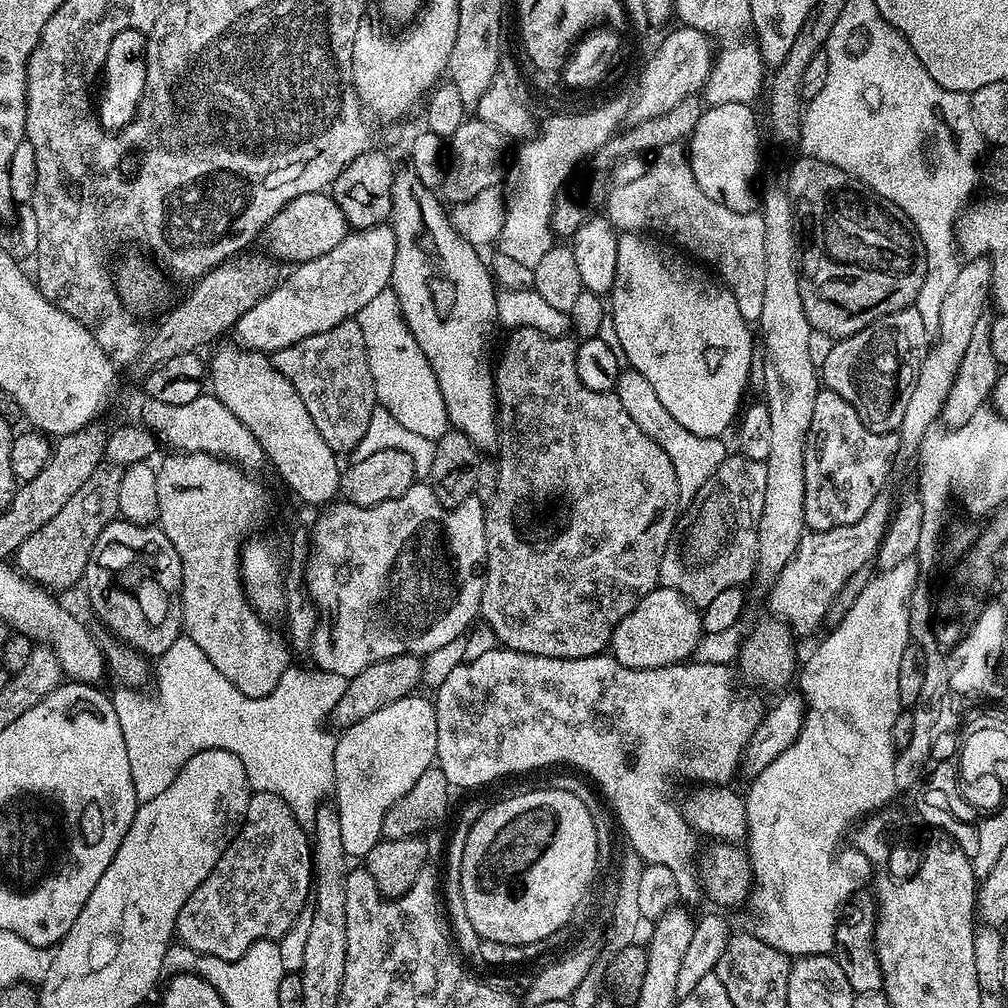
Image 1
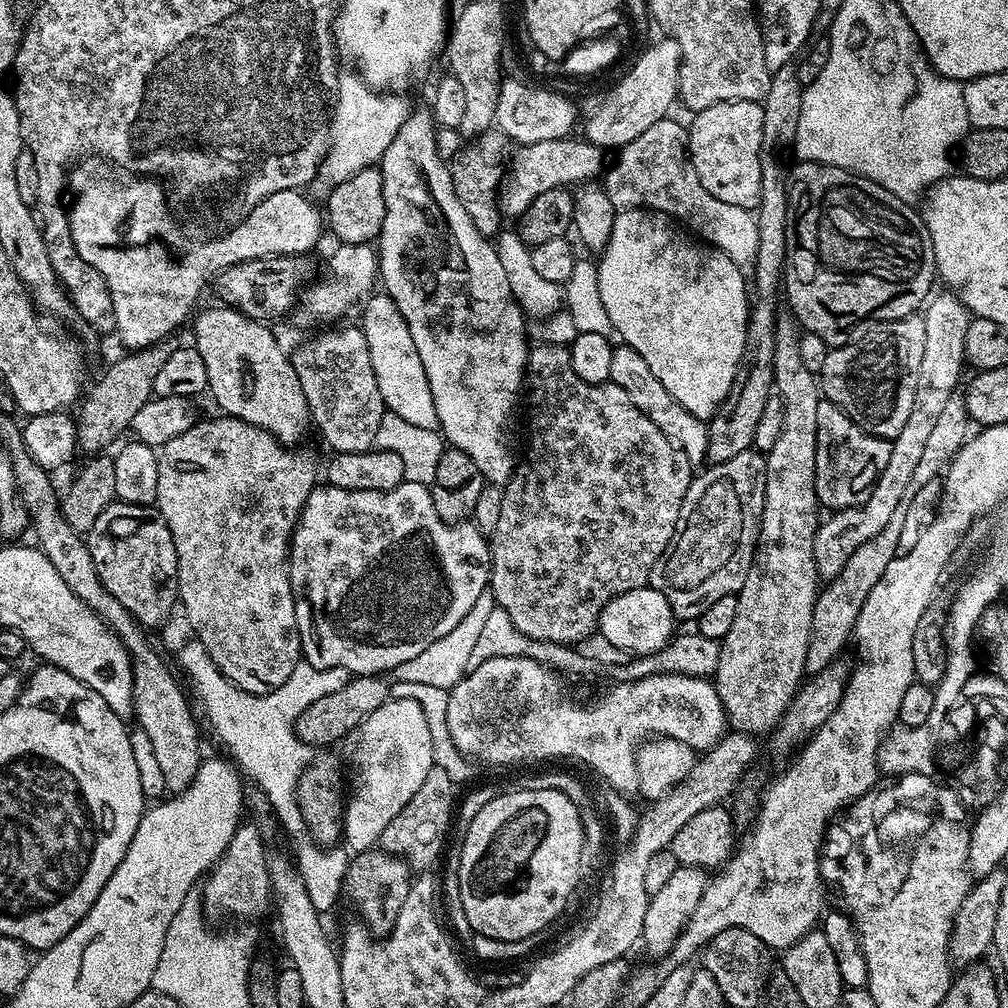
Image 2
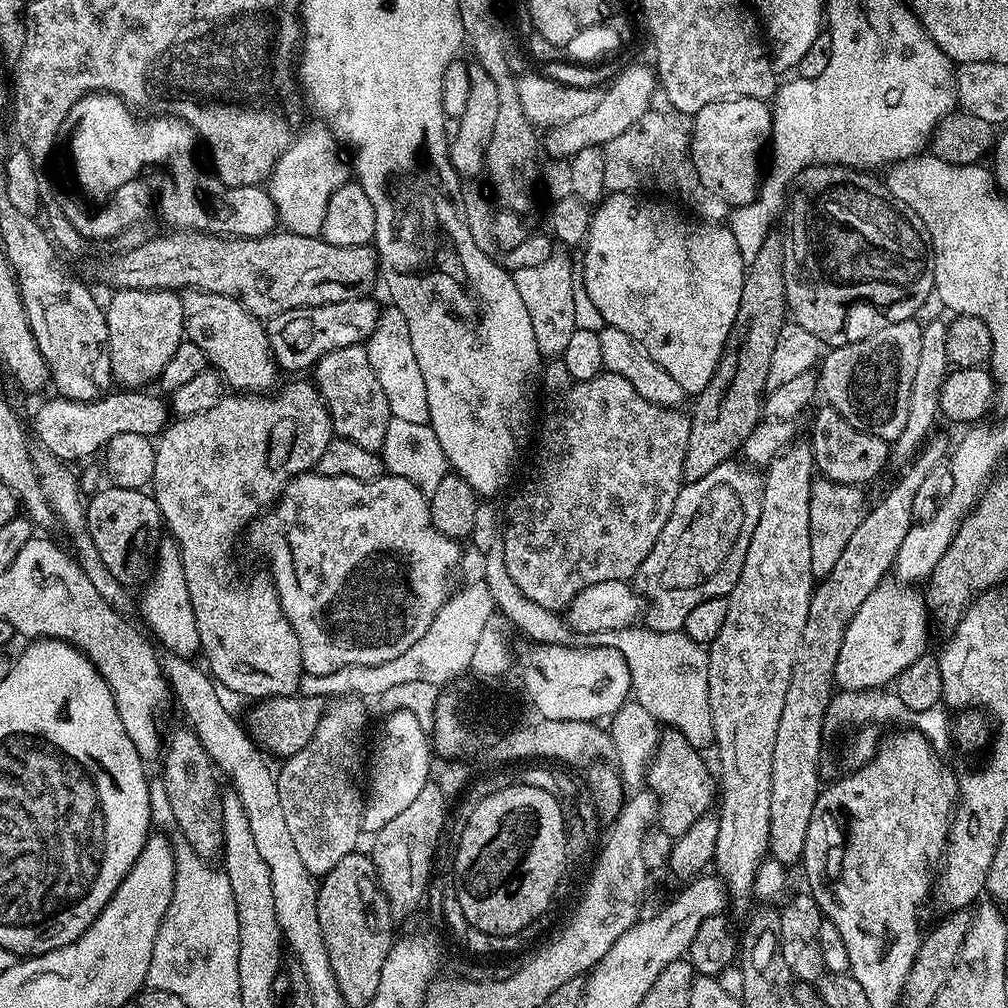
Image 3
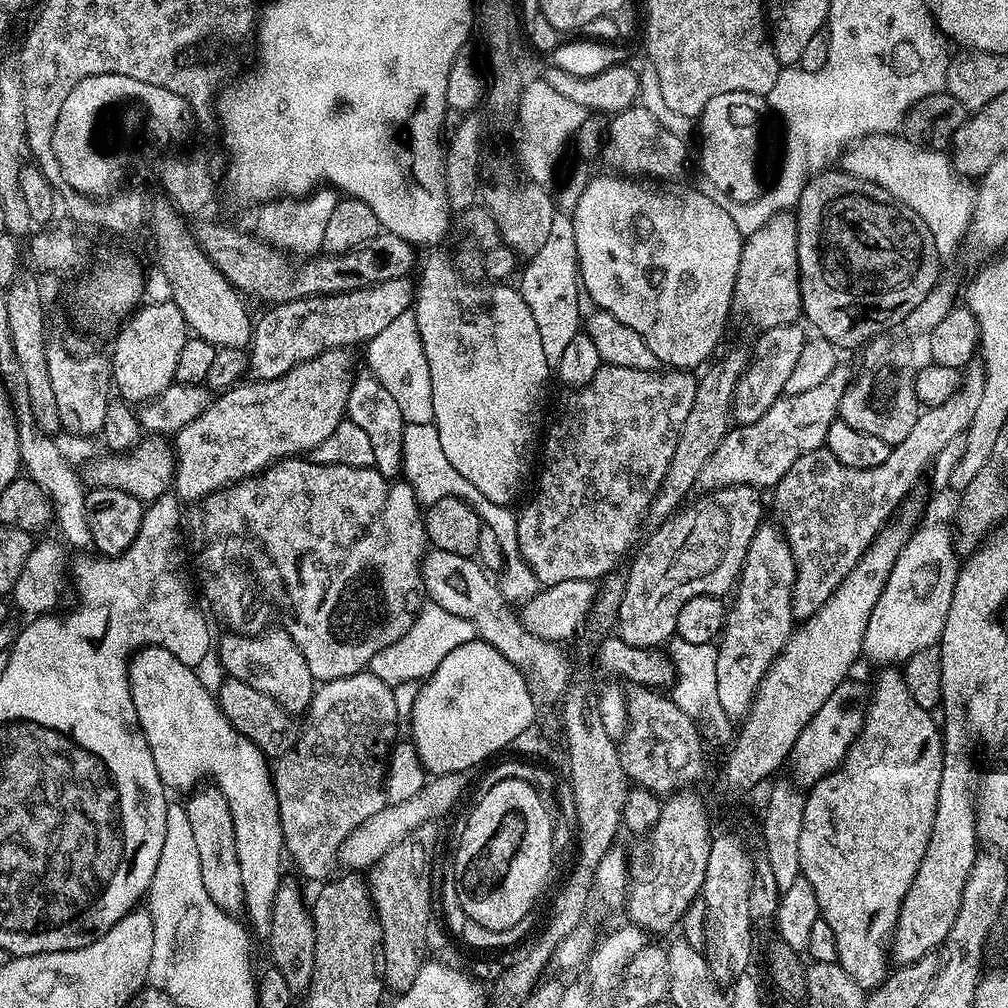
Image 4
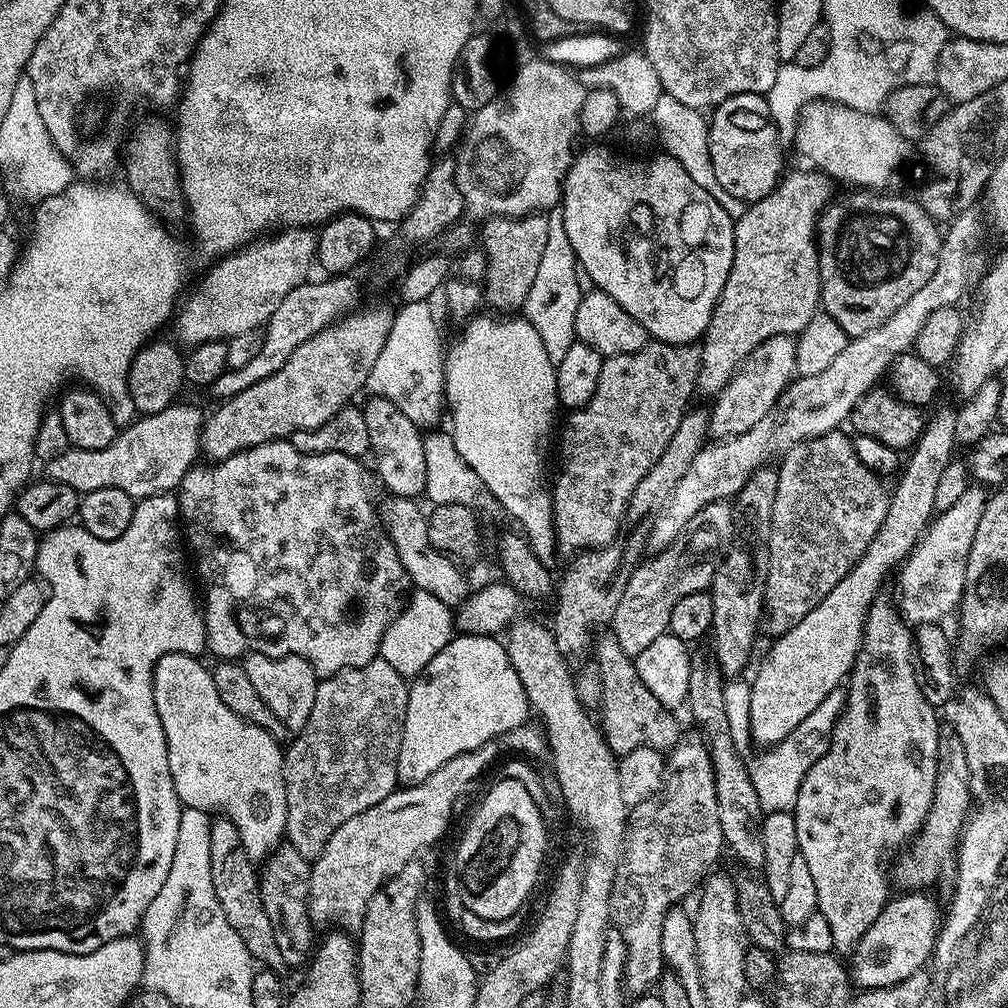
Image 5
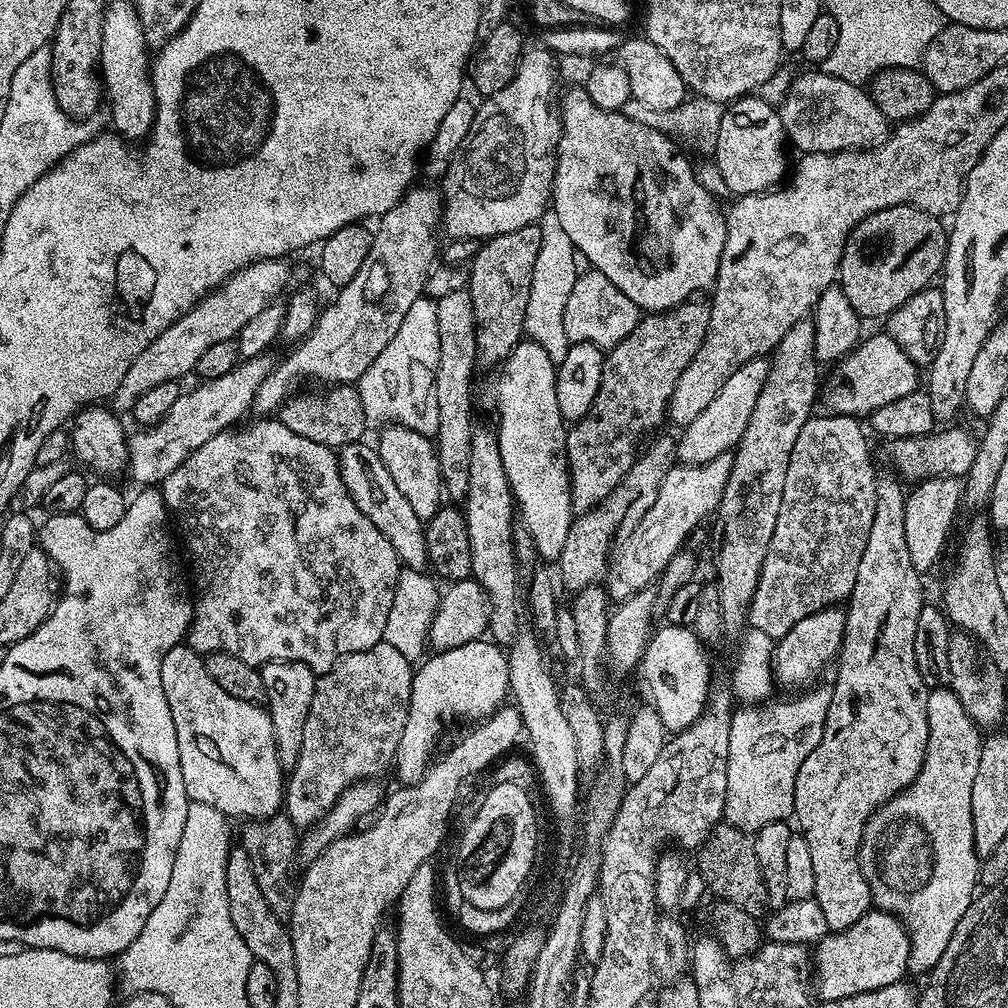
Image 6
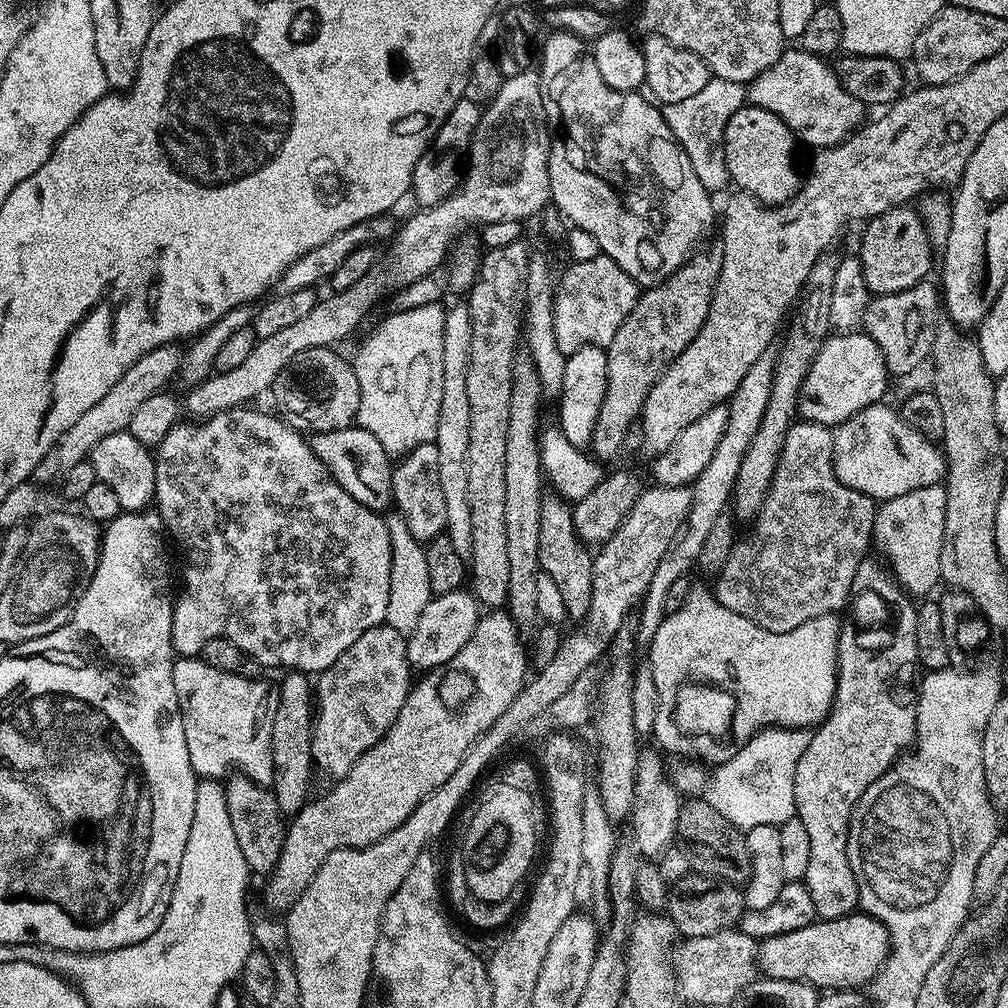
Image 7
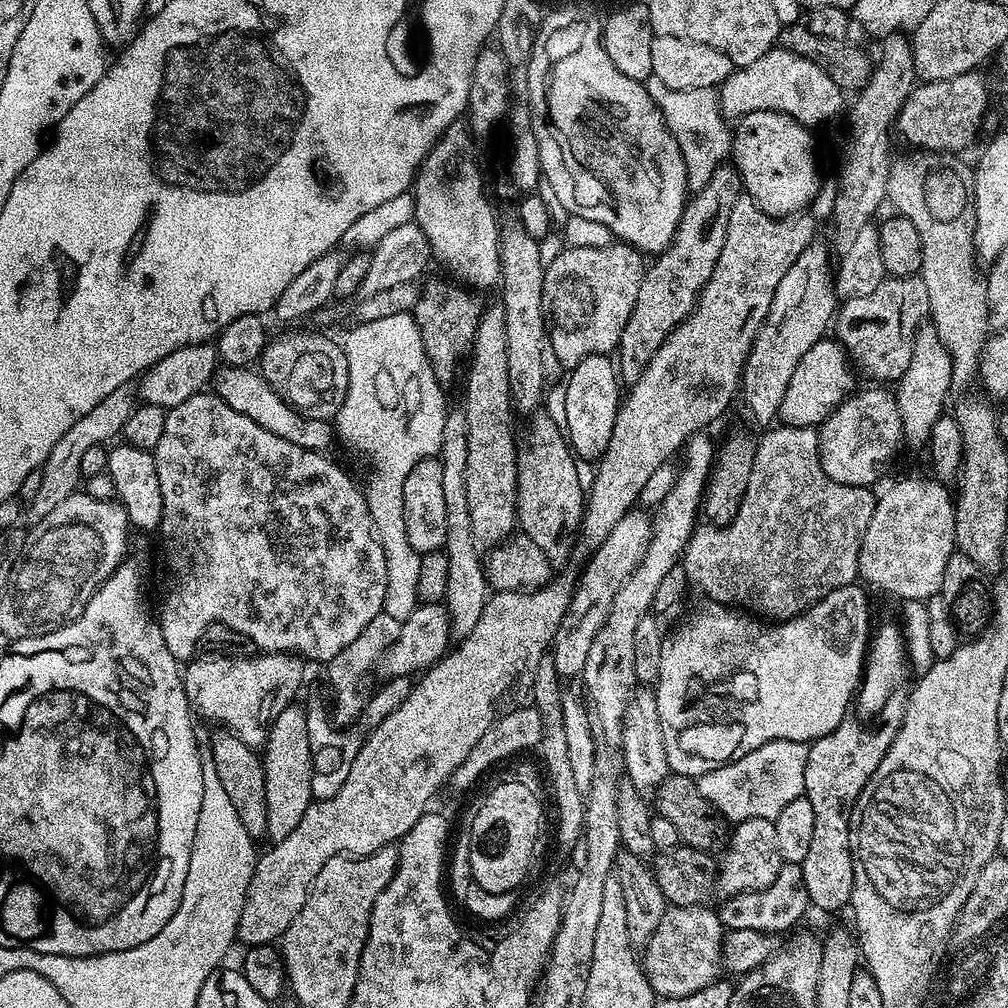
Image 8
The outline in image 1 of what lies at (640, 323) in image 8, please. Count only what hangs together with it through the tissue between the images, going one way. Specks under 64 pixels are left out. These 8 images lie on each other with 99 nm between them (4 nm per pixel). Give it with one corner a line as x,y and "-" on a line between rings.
513,328
507,335
508,341
501,352
499,349
498,359
494,364
500,458
497,490
484,509
486,558
479,619
494,632
503,647
515,652
563,660
599,656
611,645
618,622
622,622
622,618
626,618
626,614
634,610
636,603
660,584
662,554
666,554
666,546
678,527
678,517
682,512
678,478
674,478
674,466
670,458
666,458
666,450
662,450
662,446
658,446
654,438
638,430
638,422
634,422
634,418
630,418
630,414
622,410
622,402
615,391
599,392
582,386
576,373
576,358
570,354
567,339
544,336
533,328

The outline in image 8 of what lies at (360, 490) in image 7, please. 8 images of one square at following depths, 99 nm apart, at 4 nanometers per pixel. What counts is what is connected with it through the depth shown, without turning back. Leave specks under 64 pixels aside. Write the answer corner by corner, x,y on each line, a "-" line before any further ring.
228,365
221,367
213,377
212,386
215,393
228,406
233,407
238,414
245,415
262,429
270,431
270,434
275,434
278,438
285,439
286,442
293,443
294,446
314,449
315,452
326,452
330,450
328,448
331,446
332,440
334,444
336,435
331,421
310,418
308,415
301,414
273,390
261,373
249,367
240,368

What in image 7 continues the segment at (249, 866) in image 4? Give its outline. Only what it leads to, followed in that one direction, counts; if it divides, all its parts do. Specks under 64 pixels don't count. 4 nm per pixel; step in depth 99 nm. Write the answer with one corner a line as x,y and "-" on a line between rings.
181,656
174,659
174,690
178,694
178,706
182,710
182,730
186,730
186,750
190,750
190,766
196,771
197,777
205,780
217,780
232,773
239,773
248,780
261,786
271,785
274,778
274,758
272,757
272,727
274,726
274,710
278,710
279,695
274,694
274,688
264,681
264,678
249,678
239,676
236,672
226,672
210,666
204,660
194,656

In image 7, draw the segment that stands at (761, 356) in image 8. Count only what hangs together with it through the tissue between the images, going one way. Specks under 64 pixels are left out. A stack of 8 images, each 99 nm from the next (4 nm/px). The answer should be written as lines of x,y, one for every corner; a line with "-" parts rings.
766,354
750,366
750,370
743,376
738,390
729,397
727,410
727,426
718,447
714,452
710,463
702,470
695,482
690,486
692,489
691,508
687,512
687,518
679,527
677,534
667,547
666,554
658,562
658,568
654,577
650,580
650,586
642,597
639,609
640,620
636,628
636,642
646,650
652,644
654,634
664,621
667,612
665,610
666,595
678,578
688,576
691,568
694,568
700,559
702,545
706,537
713,529
714,522
727,509
733,492
734,482
737,480
738,469
745,457
746,450
761,425
762,416
765,414
766,405
769,402
770,390
773,388
773,370
776,368
776,360
773,355

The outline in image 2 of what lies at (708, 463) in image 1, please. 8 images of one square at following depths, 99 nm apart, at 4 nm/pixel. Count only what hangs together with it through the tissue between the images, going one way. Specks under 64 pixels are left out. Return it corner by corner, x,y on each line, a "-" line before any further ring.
623,342
617,343
612,349
608,380
622,386
622,390
626,390
626,394
630,394
630,402
634,402
634,406
638,406
638,410
642,410
642,414
646,414
646,418
650,418
650,422
654,422
654,426
658,426
658,430
662,430
662,434
666,434
666,438
670,438
677,448
681,448
693,466
705,463
708,455
707,423
694,418
694,414
690,414
690,410
678,406
678,402
674,402
674,398
670,398
666,386
662,386
662,382
658,382
658,378
654,378
650,366
646,366
646,362
642,359
642,354
638,354
638,350
634,350

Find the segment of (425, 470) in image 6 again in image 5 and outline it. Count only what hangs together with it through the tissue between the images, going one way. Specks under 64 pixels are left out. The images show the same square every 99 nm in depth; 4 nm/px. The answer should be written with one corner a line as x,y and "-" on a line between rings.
381,396
368,398
362,404
366,420
366,434
370,434
370,456
376,459
376,472
380,480
396,498
416,498
424,492
426,462
423,460
423,437
421,429
394,402

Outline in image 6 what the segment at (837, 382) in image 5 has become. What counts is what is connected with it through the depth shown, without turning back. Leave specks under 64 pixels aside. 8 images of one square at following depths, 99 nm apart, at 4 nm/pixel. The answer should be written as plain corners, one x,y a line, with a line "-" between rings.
727,452
705,464
677,463
670,474
662,478
654,506
646,510
642,522
634,526
634,534
630,534
611,557
606,573
606,591
613,601
626,600
657,583
668,561
685,547
683,544
688,535
707,516
709,519
722,502
722,490
726,490
726,480
730,478
732,458
733,453

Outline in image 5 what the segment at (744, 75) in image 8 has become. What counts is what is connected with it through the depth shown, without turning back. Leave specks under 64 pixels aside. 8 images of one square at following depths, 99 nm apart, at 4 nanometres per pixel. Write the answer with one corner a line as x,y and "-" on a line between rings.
810,100
796,117
794,133
796,148
809,160
813,169
823,172
835,181
842,180
848,186
861,189
884,190
892,180
892,175
904,164
908,156
909,141
898,134
898,130
888,121
887,116
874,112
863,112
848,108
844,104
833,104
827,100

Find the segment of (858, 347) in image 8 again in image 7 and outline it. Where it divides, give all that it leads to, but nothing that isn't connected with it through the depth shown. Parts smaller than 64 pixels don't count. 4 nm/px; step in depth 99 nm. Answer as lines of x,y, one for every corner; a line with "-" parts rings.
921,282
901,292
869,299
862,321
863,331
882,350
882,358
893,377
908,376
932,355
936,330
942,323
942,296
929,282

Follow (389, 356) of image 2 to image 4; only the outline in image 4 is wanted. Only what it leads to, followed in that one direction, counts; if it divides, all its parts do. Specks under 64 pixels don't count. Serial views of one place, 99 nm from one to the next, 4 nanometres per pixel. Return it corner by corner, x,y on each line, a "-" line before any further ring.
411,311
398,315
390,326
366,344
371,375
376,377
386,391
398,402
405,425
433,423
438,410
434,406
434,394
430,390
430,366
426,366
426,354
422,350
422,338
418,334
418,322

